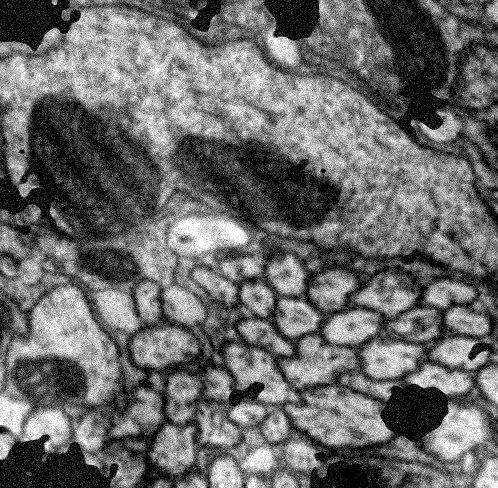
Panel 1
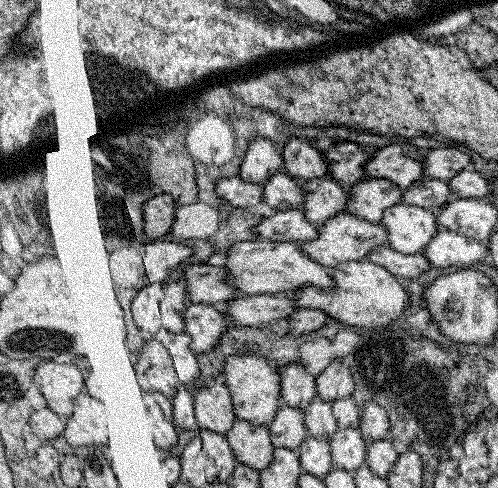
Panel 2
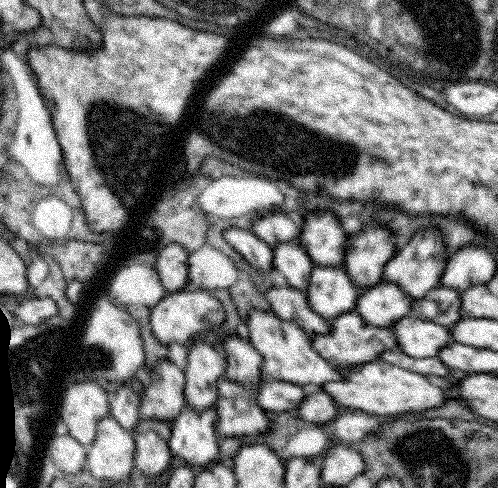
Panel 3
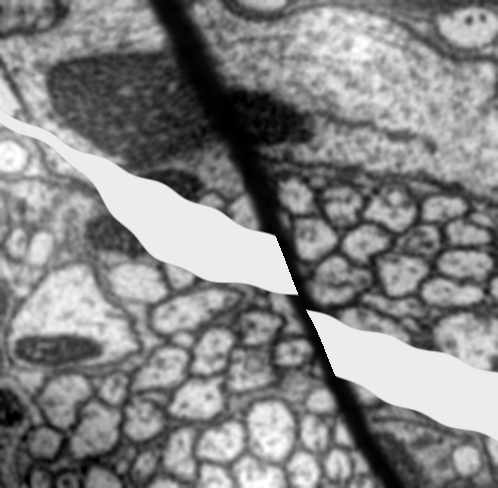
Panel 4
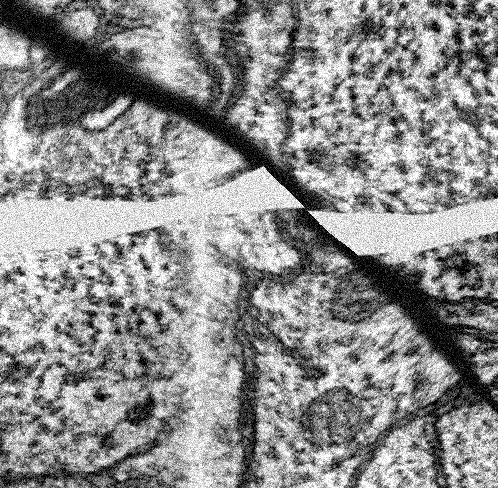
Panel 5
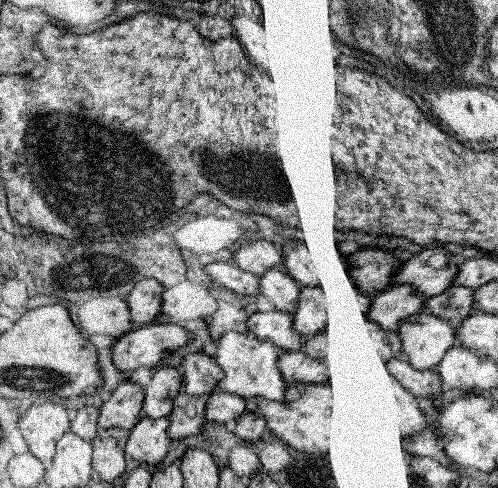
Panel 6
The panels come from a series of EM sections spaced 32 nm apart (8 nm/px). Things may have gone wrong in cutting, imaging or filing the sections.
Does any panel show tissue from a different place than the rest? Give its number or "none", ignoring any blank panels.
5

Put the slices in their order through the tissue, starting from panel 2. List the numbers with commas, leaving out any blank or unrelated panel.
2, 6, 4, 3, 1

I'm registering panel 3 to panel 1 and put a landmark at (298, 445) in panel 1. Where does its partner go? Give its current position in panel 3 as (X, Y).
(354, 420)

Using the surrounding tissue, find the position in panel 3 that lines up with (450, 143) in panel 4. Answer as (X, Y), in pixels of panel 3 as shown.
(488, 179)

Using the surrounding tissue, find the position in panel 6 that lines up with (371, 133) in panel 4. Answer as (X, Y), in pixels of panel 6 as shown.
(417, 207)

